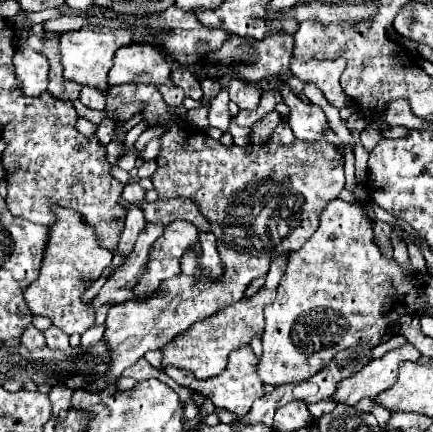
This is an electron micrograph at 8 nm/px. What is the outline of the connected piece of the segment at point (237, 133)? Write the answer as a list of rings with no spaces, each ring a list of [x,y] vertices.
[[[230,122],[228,132],[232,134],[232,138],[234,138],[234,142],[236,142],[238,146],[244,146],[244,144],[248,144],[248,142],[250,142],[250,140],[248,140],[250,128],[240,128],[236,122]]]

